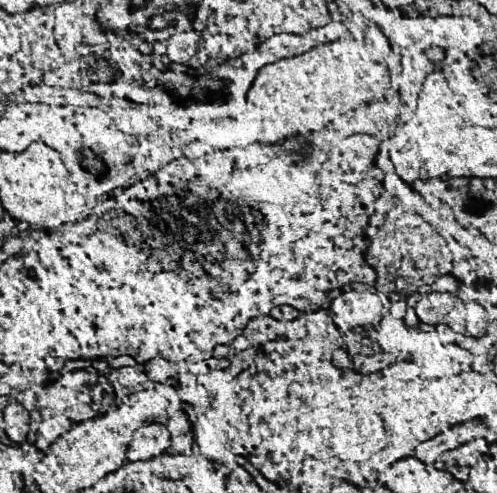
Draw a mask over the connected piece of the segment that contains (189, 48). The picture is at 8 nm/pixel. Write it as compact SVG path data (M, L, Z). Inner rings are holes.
M184 30L184 32L172 32L166 40L166 58L168 62L184 62L200 44L200 32L198 30Z

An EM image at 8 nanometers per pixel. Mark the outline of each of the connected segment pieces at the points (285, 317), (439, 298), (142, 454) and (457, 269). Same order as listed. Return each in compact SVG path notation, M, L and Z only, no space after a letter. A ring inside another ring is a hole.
M278 306L278 308L272 308L270 316L276 318L276 320L282 320L282 322L288 322L288 320L296 318L298 312L294 308L290 308L290 306Z
M428 292L422 294L414 306L416 316L428 324L440 324L446 320L446 314L458 304L458 296L450 292Z
M148 420L132 432L126 456L128 460L142 460L162 454L168 448L170 448L170 434L166 432L166 428L156 420Z
M460 260L460 262L456 262L452 274L458 276L462 282L474 282L474 280L478 280L476 270L474 270L474 264L472 264L470 260Z

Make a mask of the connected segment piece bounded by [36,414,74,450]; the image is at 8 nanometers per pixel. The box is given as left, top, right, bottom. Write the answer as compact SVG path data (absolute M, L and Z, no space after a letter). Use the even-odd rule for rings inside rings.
M54 414L54 416L48 416L44 420L44 424L40 426L38 430L38 440L36 440L36 446L40 450L46 450L58 436L62 436L74 422L68 418L68 416L60 416L60 414Z

